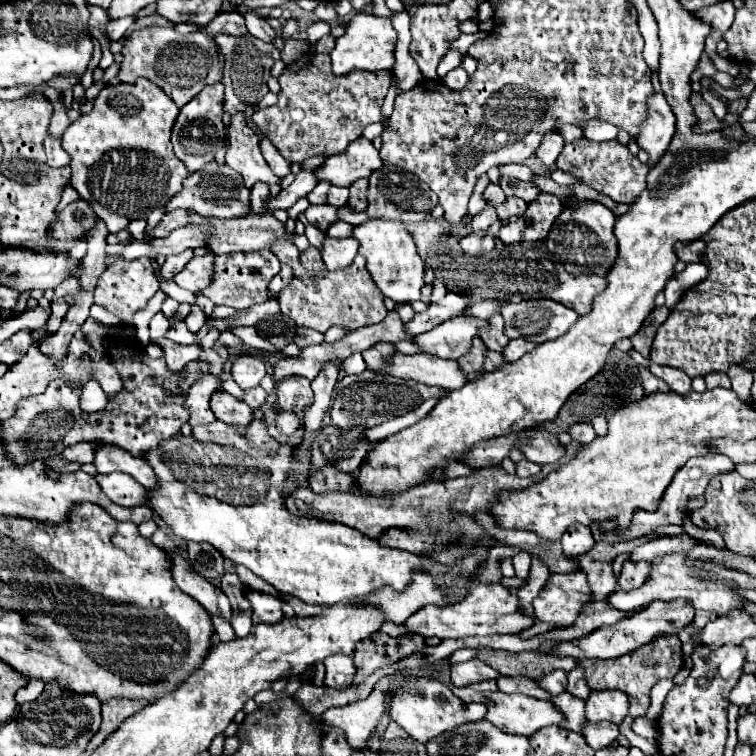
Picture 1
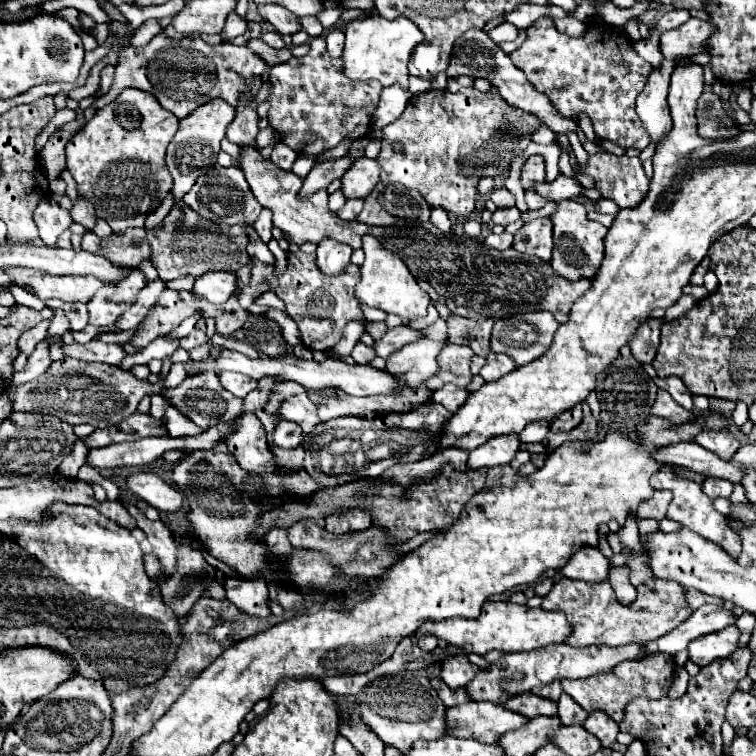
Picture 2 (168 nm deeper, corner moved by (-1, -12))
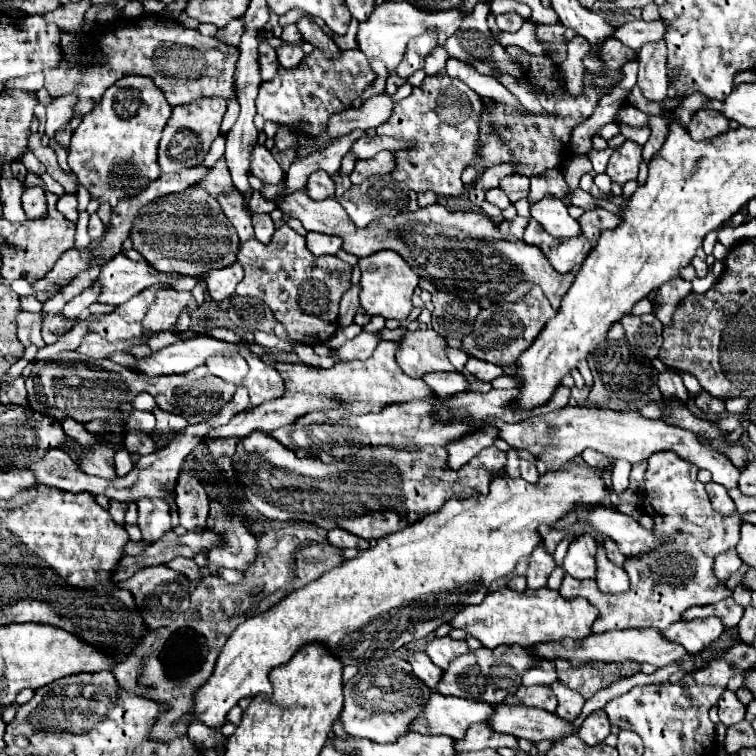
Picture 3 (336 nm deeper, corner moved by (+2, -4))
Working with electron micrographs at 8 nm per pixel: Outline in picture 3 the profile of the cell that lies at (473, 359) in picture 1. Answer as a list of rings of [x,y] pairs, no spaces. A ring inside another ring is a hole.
[[[425,328],[407,332],[397,352],[397,364],[411,378],[421,378],[421,374],[435,370],[449,372],[455,368],[447,358],[447,350],[447,340],[439,336],[435,330]]]

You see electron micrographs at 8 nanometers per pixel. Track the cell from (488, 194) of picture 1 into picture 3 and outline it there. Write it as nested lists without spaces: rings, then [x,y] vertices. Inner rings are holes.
[[[515,174],[515,176],[507,176],[501,180],[499,188],[509,196],[511,202],[517,202],[521,198],[527,198],[527,192],[529,192],[529,178],[527,176],[521,176],[521,174]]]

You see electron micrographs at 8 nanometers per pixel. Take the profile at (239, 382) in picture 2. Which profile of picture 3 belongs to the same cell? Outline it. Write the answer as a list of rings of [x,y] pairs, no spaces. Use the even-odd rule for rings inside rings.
[[[213,356],[211,360],[207,360],[205,364],[209,368],[211,374],[219,376],[221,380],[233,384],[233,386],[241,386],[247,372],[249,372],[249,366],[245,362],[245,358],[241,356],[233,356],[233,358],[225,358],[225,356]]]

